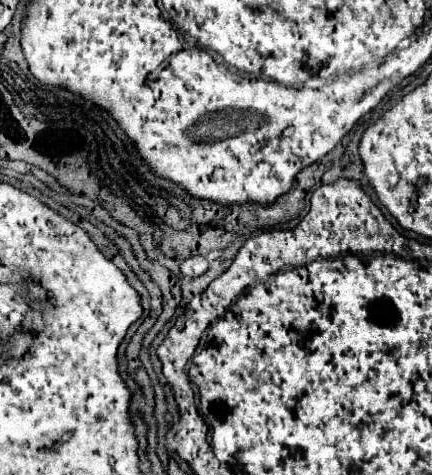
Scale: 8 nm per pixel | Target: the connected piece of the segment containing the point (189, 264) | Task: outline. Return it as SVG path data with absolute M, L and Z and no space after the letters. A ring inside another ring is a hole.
M191 256L191 258L183 260L183 264L181 264L181 272L189 278L201 276L207 268L209 268L209 262L205 256Z

